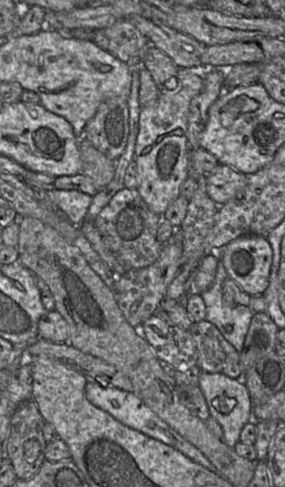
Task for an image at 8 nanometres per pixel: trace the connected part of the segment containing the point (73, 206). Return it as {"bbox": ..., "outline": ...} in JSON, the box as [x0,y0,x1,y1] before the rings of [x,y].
{"bbox":[48,190,93,225],"outline":[[[52,190],[48,196],[58,211],[74,225],[81,225],[88,213],[93,197],[77,190]]]}

